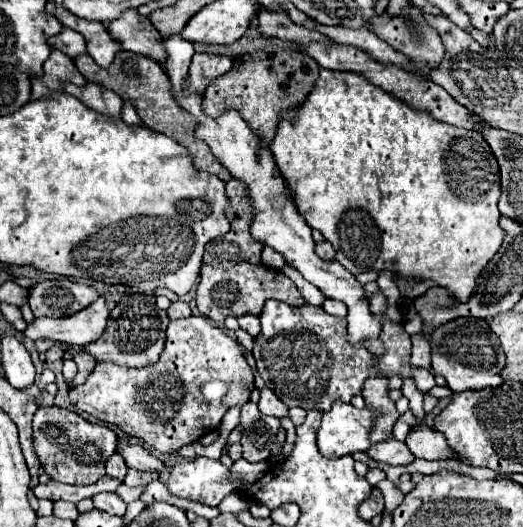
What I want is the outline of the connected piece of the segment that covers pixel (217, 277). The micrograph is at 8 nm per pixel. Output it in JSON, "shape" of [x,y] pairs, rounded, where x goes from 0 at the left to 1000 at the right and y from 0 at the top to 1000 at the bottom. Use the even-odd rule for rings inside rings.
{"shape":[[[453,499],[442,510],[411,510],[400,503],[384,507],[384,529],[377,541],[377,586],[415,620],[426,620],[426,609],[434,602],[499,598],[499,586],[511,567],[545,571],[553,579],[583,579],[583,567],[568,552],[564,537],[537,514],[514,510],[507,503]]]}

